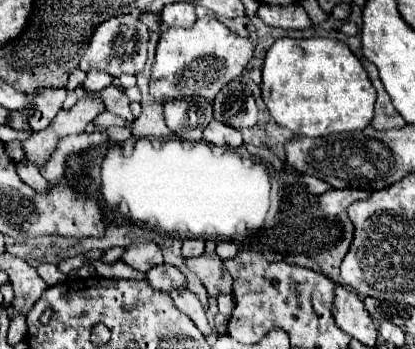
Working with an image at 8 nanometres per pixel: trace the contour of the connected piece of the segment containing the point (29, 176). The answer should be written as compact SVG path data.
M17 163L17 173L27 185L35 187L35 191L47 189L47 181L43 179L43 175L39 173L39 169L33 163Z

